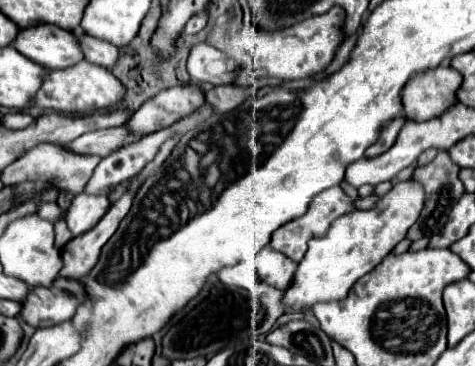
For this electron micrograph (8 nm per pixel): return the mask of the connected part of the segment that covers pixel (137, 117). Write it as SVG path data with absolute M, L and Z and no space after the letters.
M196 83L176 85L162 89L158 95L148 99L126 123L136 135L154 133L160 129L166 129L168 125L174 125L180 121L180 117L186 117L194 109L200 109L204 105L204 91Z

